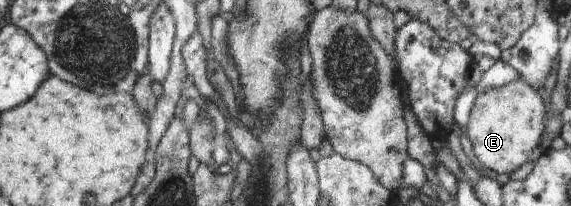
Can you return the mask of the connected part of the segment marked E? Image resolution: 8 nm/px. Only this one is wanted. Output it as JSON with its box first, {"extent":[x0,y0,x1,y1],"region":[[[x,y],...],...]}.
{"extent":[466,81,546,174],"region":[[[516,81],[498,88],[487,88],[475,98],[474,106],[469,114],[466,132],[468,152],[485,168],[494,170],[497,174],[510,174],[526,163],[530,152],[537,150],[540,140],[543,140],[544,116],[546,116],[546,108],[540,94],[526,82]]]}

